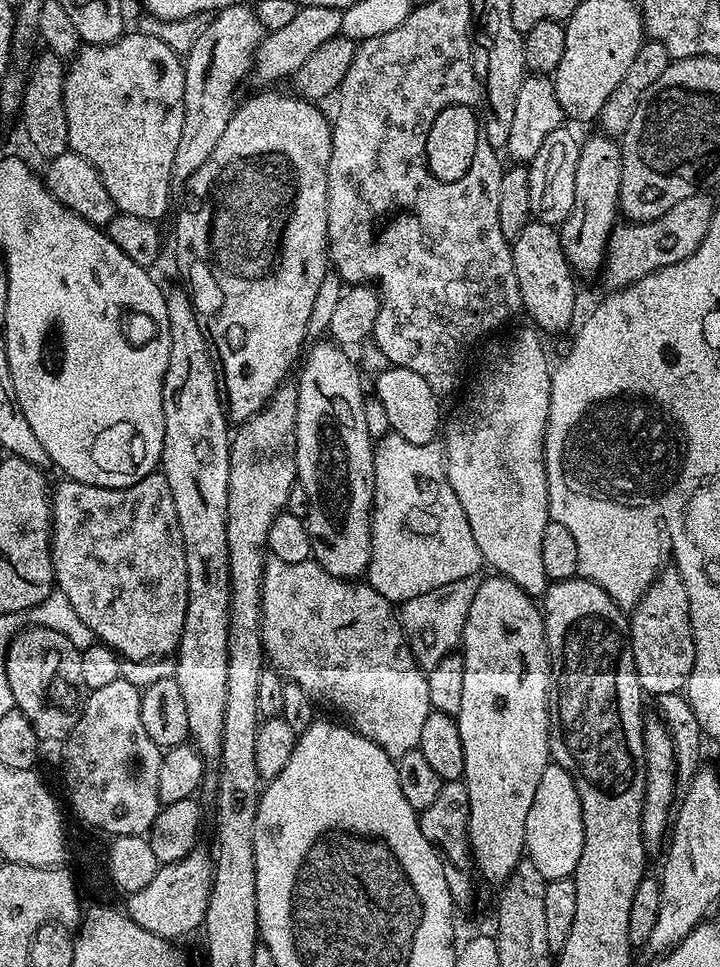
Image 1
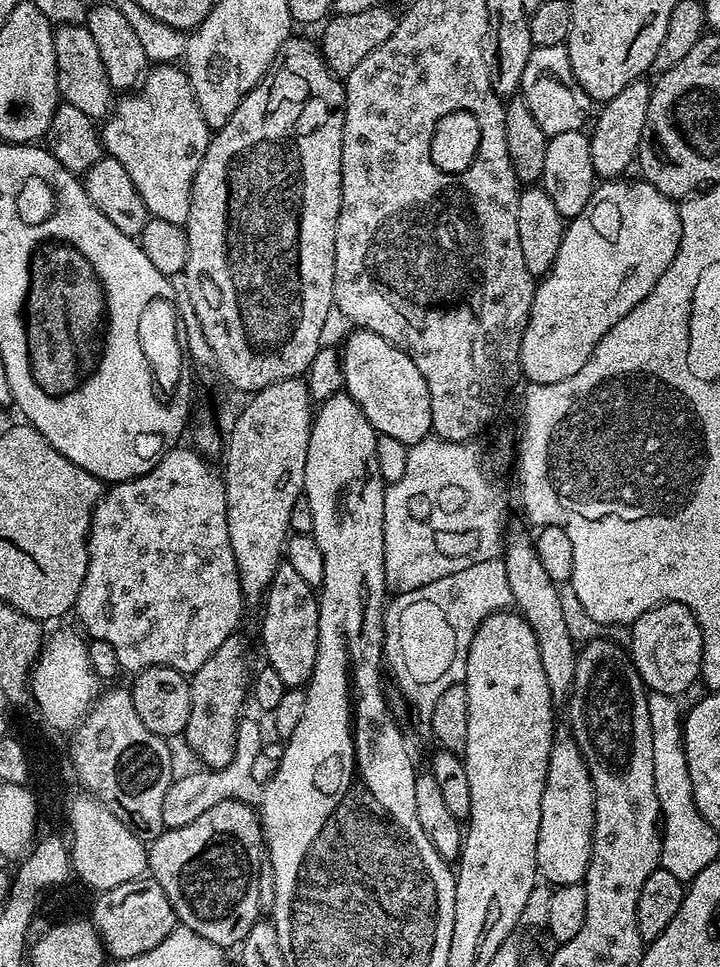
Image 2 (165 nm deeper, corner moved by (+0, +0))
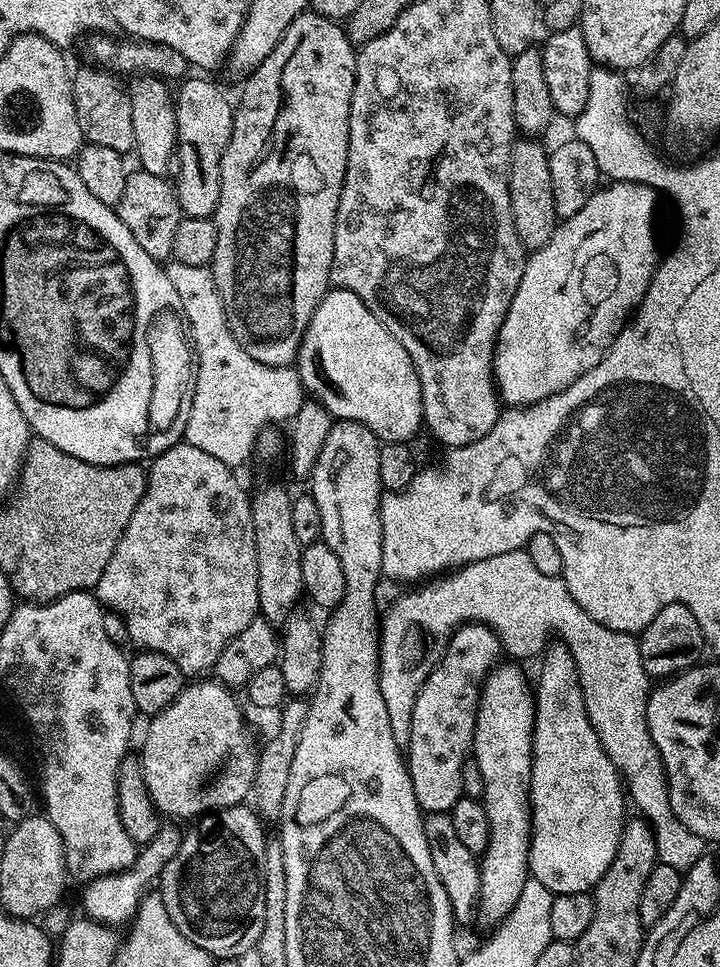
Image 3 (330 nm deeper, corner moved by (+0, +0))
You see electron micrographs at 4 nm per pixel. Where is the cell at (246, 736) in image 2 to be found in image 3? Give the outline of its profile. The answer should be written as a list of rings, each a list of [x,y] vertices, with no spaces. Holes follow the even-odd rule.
[[[172,822],[162,824],[151,842],[137,853],[136,860],[131,867],[125,871],[116,872],[114,875],[99,876],[98,879],[91,880],[85,885],[85,915],[89,919],[115,928],[121,926],[120,924],[127,925],[138,913],[147,890],[159,879],[166,864],[178,852],[182,840],[183,831],[179,825]]]

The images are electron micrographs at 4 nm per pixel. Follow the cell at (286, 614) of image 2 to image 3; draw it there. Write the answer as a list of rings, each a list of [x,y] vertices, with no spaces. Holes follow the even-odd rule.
[[[264,484],[251,497],[254,518],[254,542],[258,554],[260,579],[259,615],[272,623],[283,626],[297,611],[296,603],[305,595],[302,582],[302,554],[304,549],[294,535],[292,518],[293,497],[280,484]]]

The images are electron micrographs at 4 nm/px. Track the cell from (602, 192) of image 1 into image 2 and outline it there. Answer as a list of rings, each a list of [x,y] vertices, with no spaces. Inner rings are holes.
[[[641,78],[630,82],[626,90],[614,94],[614,98],[603,101],[600,113],[594,116],[592,132],[588,136],[590,142],[590,162],[594,162],[594,170],[600,178],[620,178],[625,175],[628,167],[633,167],[636,150],[642,138],[642,126],[646,126],[646,110],[650,106],[652,84]]]

